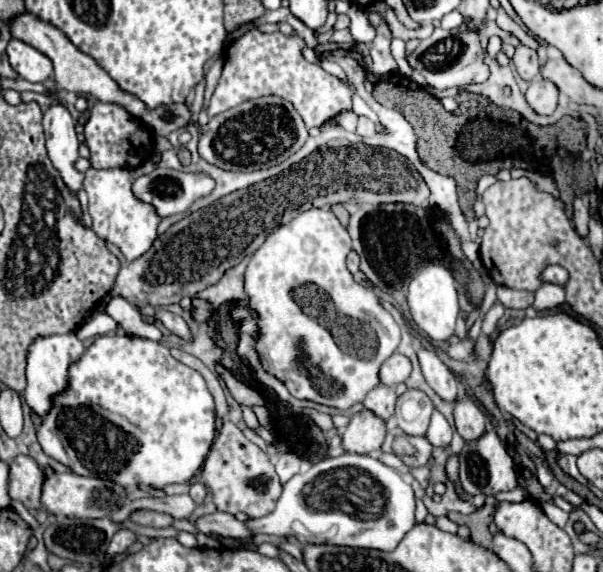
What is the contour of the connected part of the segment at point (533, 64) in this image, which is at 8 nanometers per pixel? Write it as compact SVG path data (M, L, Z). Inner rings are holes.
M524 45L516 47L516 53L512 57L512 63L514 63L514 67L518 69L518 73L520 73L520 77L524 81L532 81L534 77L540 75L538 53L534 49L530 49L530 47L524 47Z

